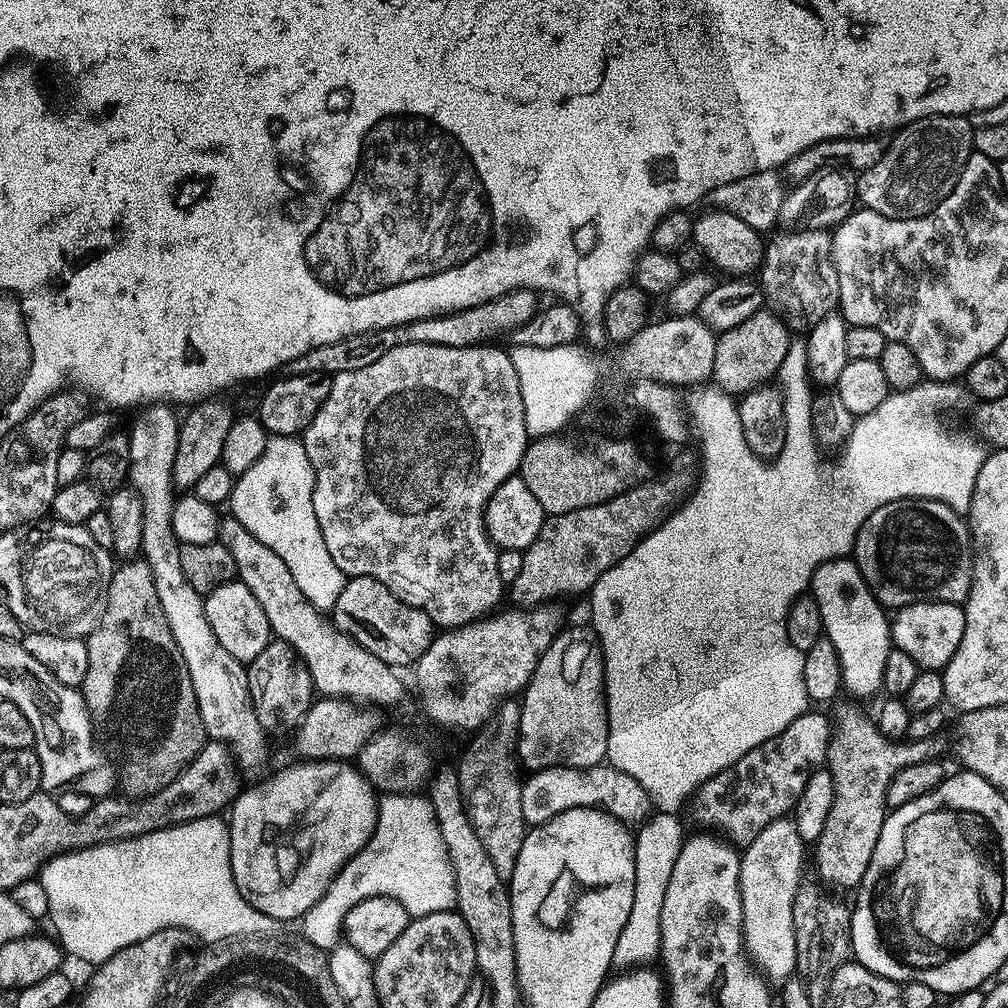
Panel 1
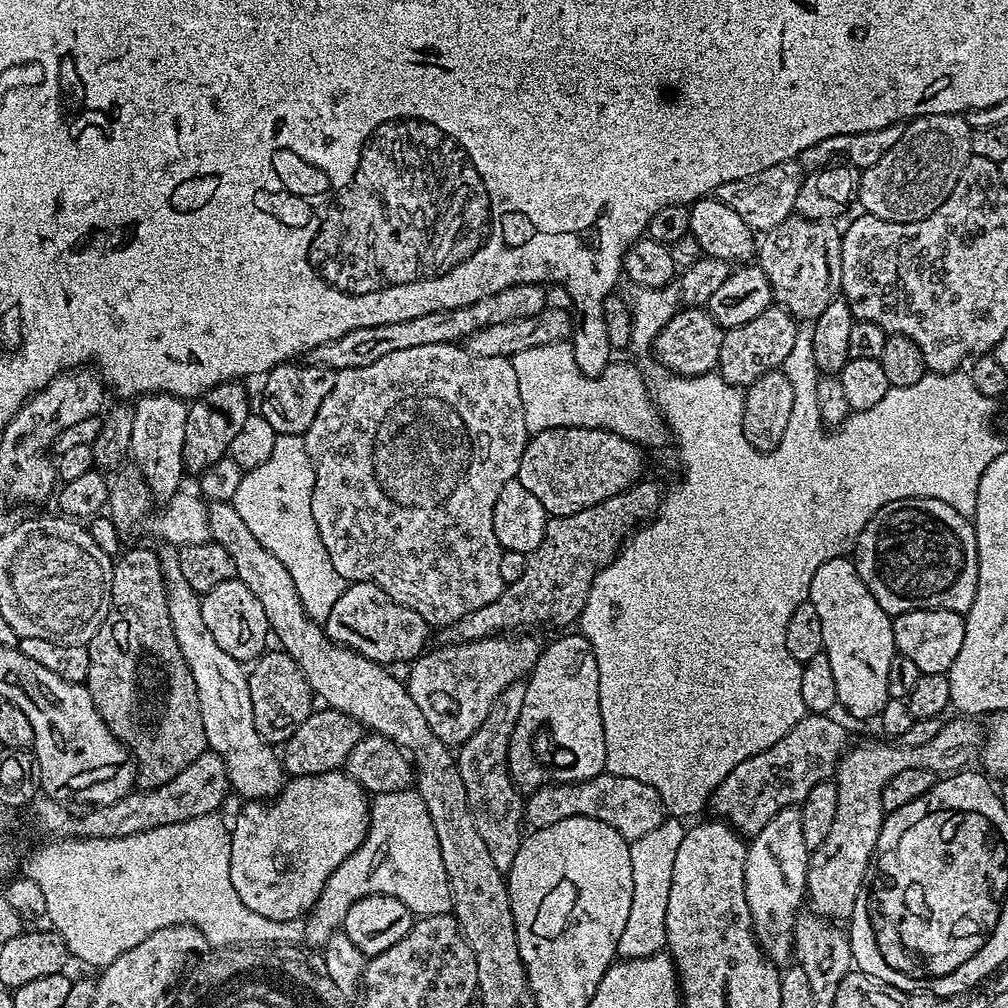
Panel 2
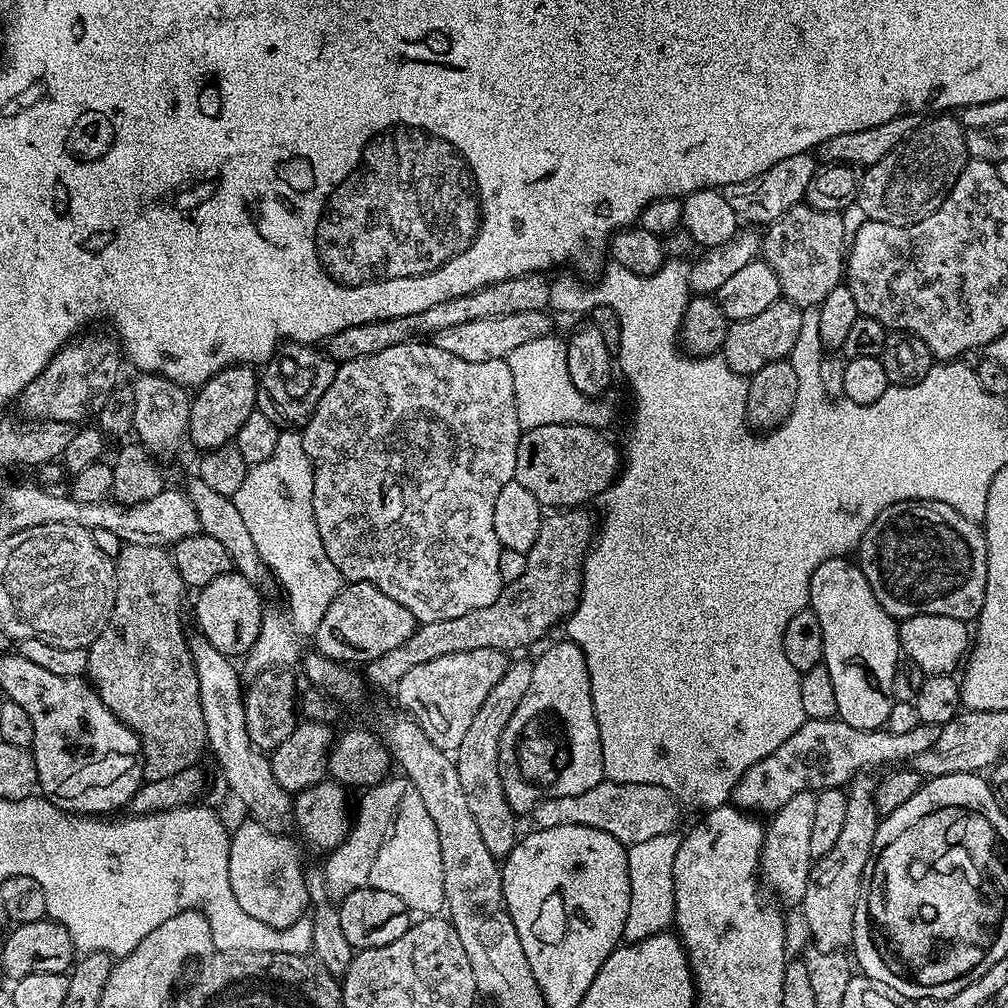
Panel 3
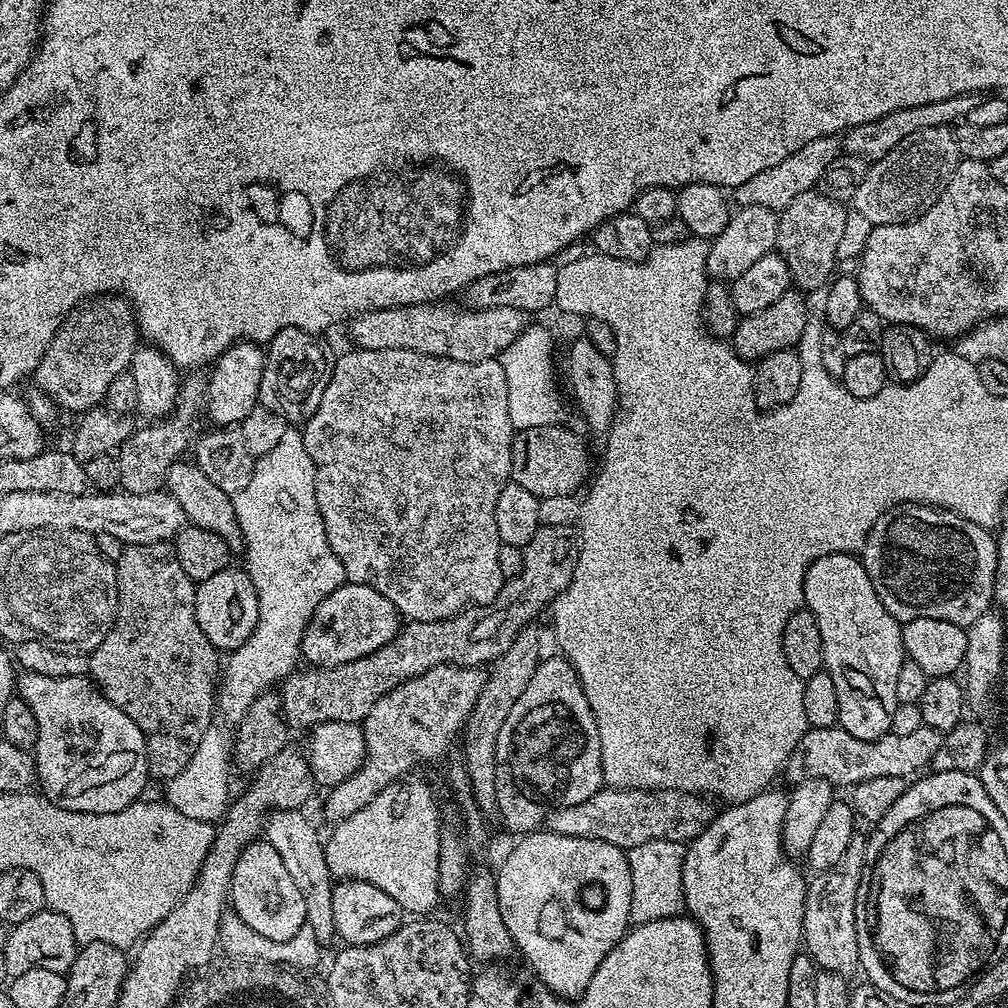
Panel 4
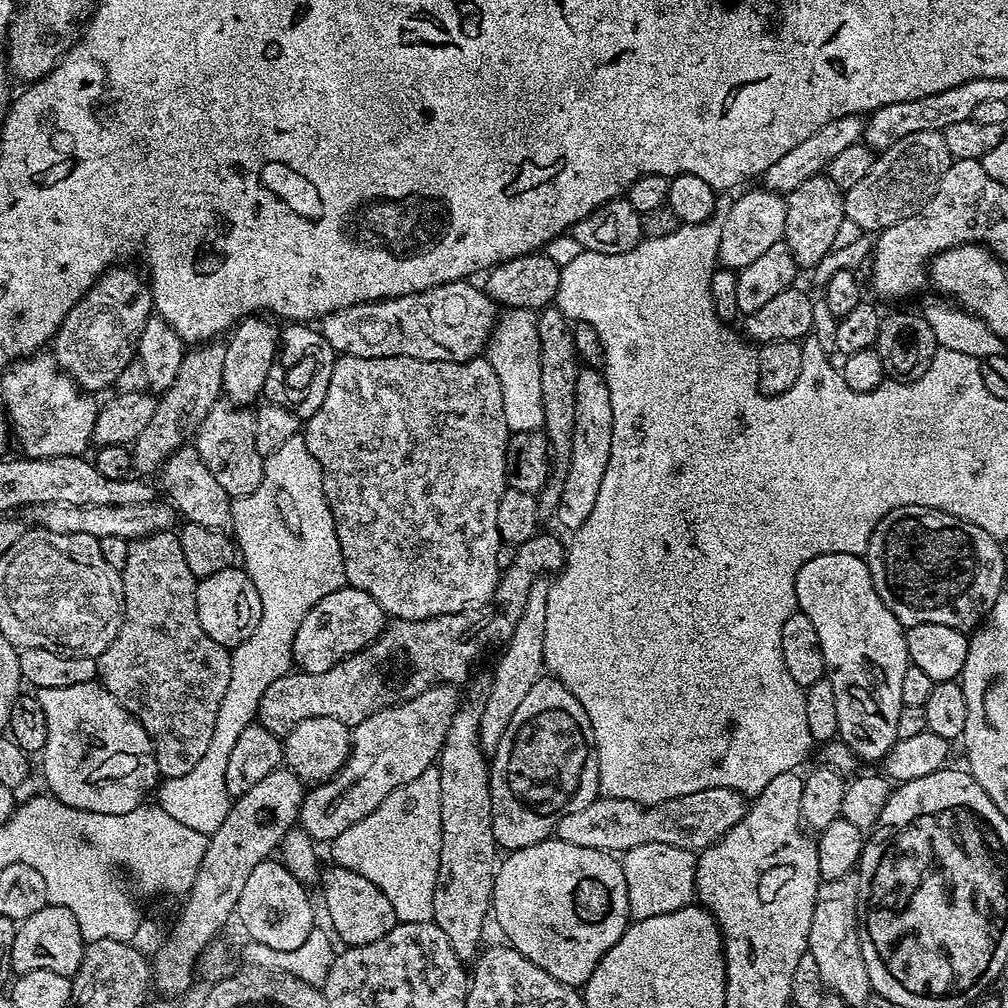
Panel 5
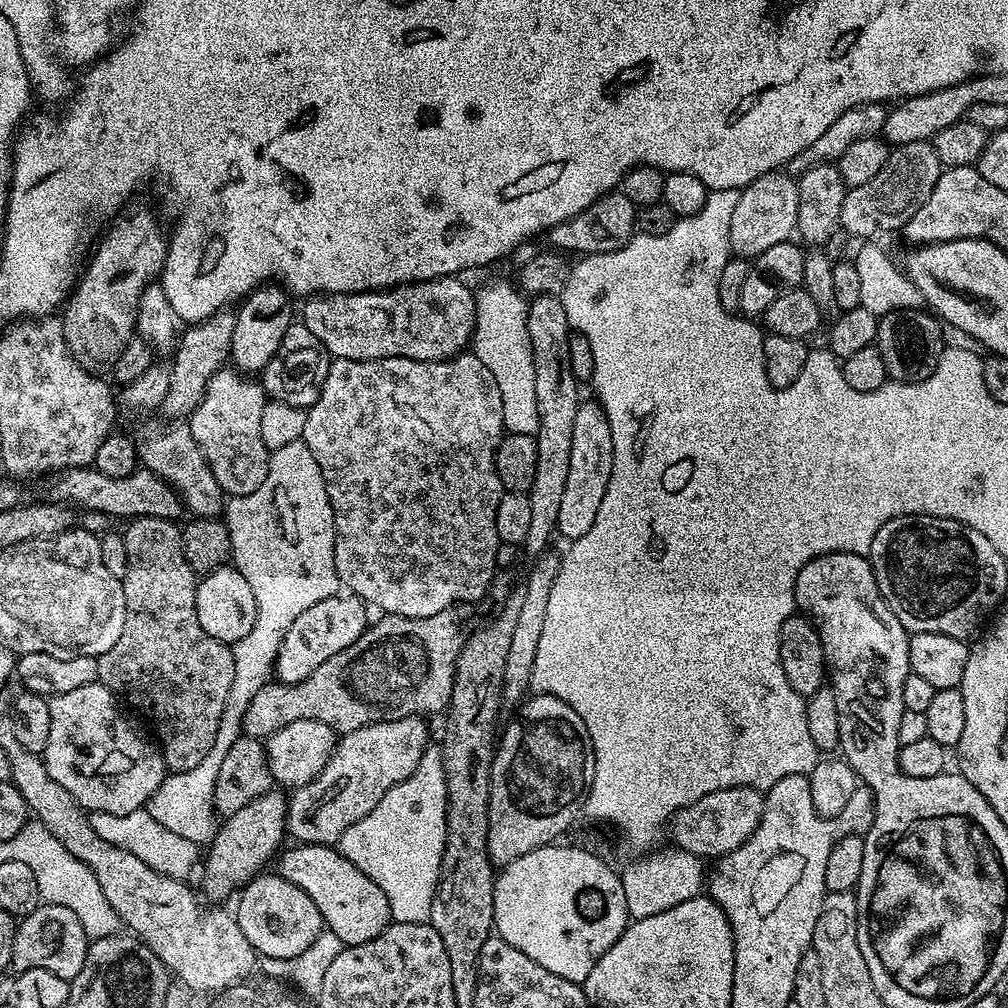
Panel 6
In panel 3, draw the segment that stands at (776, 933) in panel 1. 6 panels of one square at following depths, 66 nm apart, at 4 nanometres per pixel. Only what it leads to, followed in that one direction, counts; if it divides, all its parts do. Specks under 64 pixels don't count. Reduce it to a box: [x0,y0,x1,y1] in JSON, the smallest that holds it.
[760,792,815,905]

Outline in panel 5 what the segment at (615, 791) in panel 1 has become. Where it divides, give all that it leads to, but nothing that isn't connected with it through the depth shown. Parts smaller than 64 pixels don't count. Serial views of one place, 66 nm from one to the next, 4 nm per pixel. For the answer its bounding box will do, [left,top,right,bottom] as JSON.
[555,788,745,854]

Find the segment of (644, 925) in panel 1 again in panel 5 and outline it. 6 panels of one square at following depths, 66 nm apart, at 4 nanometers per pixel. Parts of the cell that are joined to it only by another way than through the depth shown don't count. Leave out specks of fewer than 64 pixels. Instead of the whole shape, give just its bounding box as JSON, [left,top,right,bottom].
[622,842,696,921]

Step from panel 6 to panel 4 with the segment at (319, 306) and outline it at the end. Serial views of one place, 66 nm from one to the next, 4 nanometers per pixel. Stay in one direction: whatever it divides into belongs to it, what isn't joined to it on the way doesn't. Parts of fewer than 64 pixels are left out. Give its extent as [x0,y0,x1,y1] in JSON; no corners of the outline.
[350,302,530,362]

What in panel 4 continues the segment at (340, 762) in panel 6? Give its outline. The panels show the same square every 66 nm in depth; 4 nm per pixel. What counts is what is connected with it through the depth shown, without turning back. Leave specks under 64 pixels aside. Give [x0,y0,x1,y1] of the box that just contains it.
[324,664,486,822]

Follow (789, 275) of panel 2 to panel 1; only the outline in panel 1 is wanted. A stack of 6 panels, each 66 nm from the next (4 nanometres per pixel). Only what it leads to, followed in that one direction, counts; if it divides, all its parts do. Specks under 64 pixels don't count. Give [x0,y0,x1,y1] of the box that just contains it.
[758,228,840,334]

